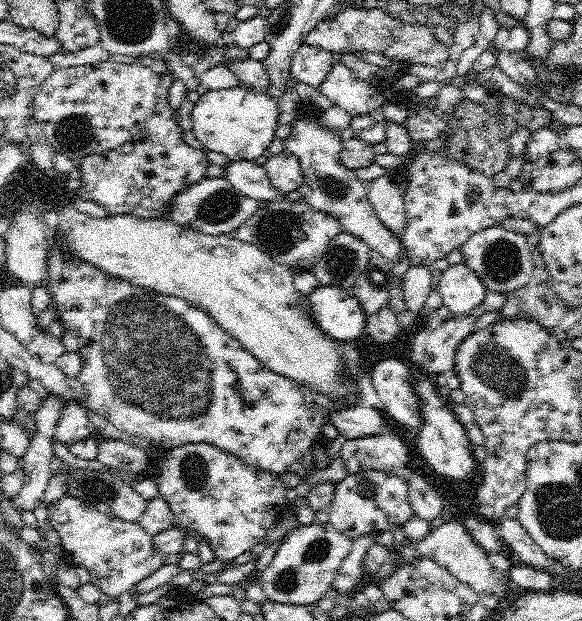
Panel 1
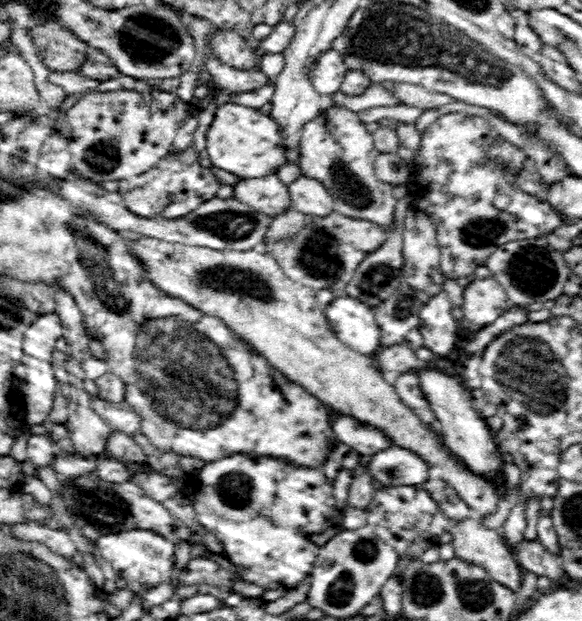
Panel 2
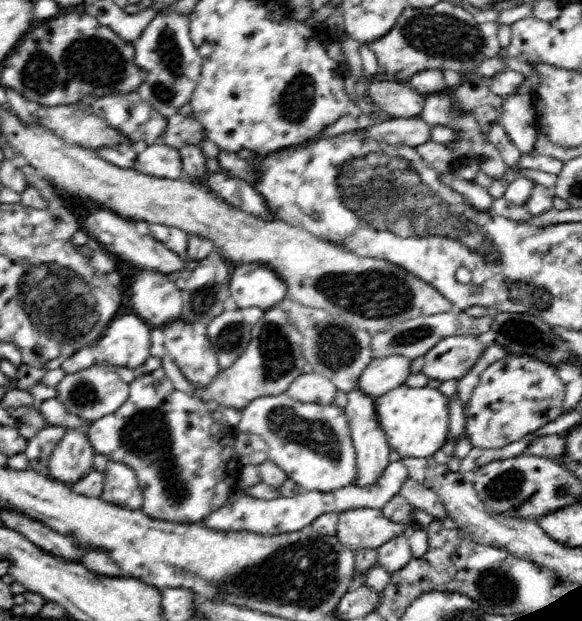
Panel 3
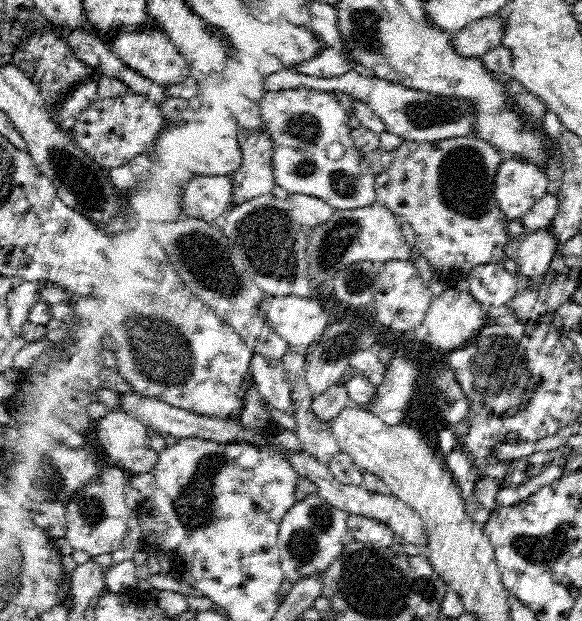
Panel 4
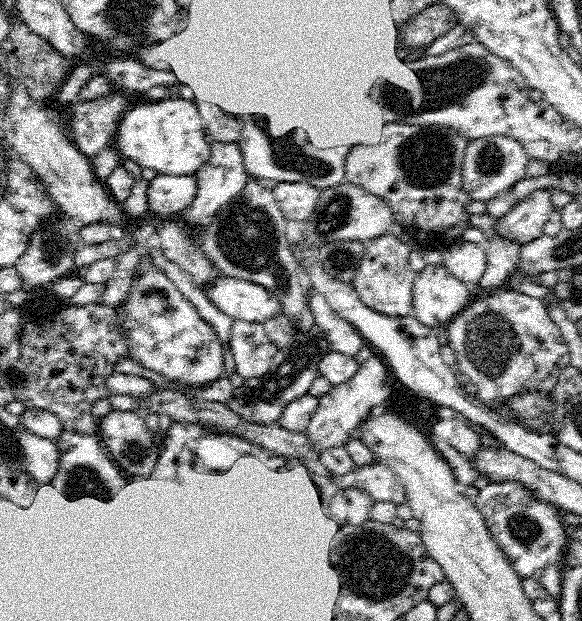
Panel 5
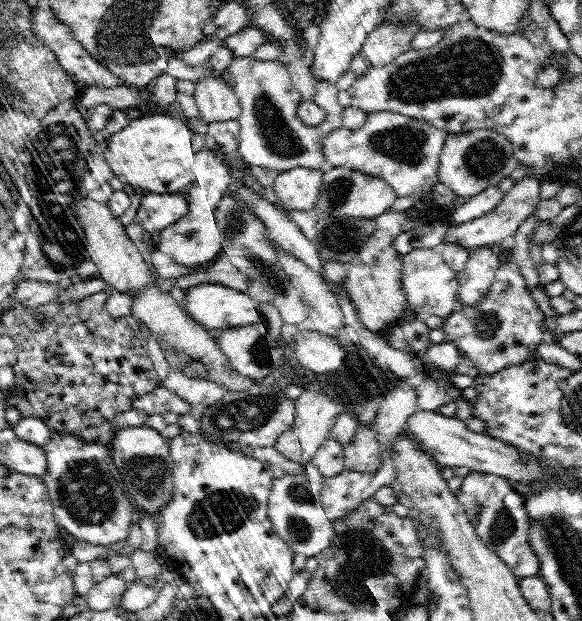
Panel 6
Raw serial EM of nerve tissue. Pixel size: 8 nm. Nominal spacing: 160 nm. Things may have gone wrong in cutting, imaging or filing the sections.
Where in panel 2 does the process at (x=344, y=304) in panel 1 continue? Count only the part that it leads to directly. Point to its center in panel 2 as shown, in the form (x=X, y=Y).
(x=354, y=323)

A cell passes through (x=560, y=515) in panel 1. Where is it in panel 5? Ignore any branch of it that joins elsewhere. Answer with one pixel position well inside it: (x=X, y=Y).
(x=532, y=537)

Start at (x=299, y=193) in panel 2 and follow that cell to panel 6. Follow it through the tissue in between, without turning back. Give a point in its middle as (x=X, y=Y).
(x=299, y=189)

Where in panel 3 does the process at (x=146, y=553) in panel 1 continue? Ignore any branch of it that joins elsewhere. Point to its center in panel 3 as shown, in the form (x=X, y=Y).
(x=369, y=12)

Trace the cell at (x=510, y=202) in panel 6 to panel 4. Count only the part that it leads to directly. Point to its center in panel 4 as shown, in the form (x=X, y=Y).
(x=581, y=172)

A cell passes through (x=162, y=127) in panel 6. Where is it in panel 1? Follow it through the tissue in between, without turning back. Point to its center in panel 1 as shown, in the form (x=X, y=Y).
(x=241, y=123)

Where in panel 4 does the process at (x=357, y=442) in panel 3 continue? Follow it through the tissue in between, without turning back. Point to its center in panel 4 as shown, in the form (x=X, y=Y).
(x=254, y=177)

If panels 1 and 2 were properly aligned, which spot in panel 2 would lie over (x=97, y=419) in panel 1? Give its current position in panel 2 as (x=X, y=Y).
(x=134, y=441)

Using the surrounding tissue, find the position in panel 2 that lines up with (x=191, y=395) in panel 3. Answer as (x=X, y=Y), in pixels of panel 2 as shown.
(x=429, y=238)

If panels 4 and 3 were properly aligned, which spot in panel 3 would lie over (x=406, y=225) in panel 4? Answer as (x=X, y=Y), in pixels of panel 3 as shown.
(x=209, y=408)

